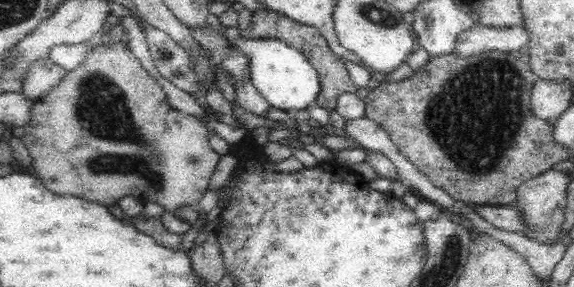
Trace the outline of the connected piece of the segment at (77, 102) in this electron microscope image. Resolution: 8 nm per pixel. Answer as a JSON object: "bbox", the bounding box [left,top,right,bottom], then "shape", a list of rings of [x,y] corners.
{"bbox":[21,42,219,214],"shape":[[[122,42],[107,48],[102,43],[92,47],[92,53],[88,55],[88,59],[85,59],[84,63],[81,63],[74,71],[68,72],[52,91],[34,101],[30,107],[30,121],[26,121],[26,125],[23,127],[24,135],[21,137],[21,142],[32,158],[32,169],[36,173],[36,177],[48,190],[61,196],[78,196],[78,198],[84,198],[90,202],[103,203],[103,205],[112,205],[112,203],[116,203],[116,199],[120,199],[124,195],[132,195],[132,197],[140,197],[144,201],[158,203],[164,211],[171,214],[182,206],[196,206],[206,192],[210,175],[219,159],[218,152],[208,143],[209,129],[204,126],[204,120],[172,108],[162,86],[150,76],[141,62],[131,54],[128,48],[122,45]]]}

